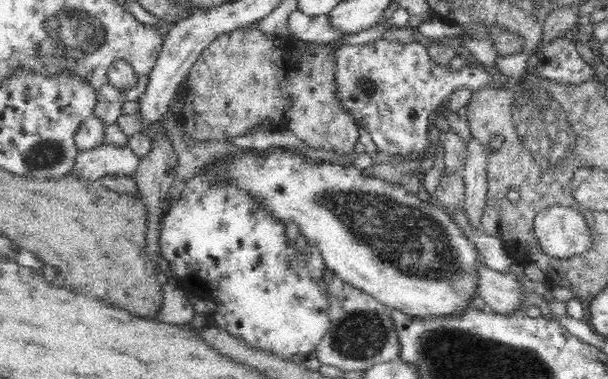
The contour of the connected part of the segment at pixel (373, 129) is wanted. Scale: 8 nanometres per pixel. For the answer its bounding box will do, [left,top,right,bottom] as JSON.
[336,38,503,155]

